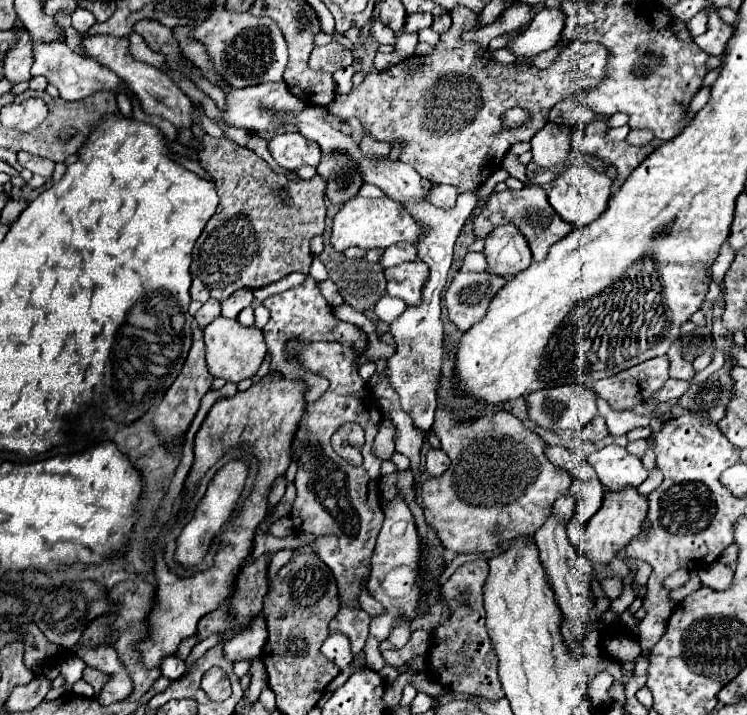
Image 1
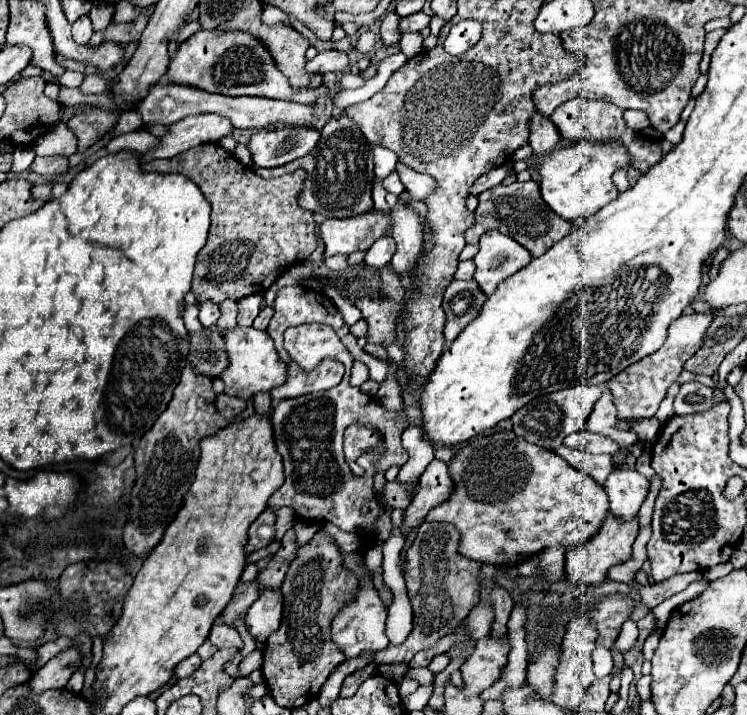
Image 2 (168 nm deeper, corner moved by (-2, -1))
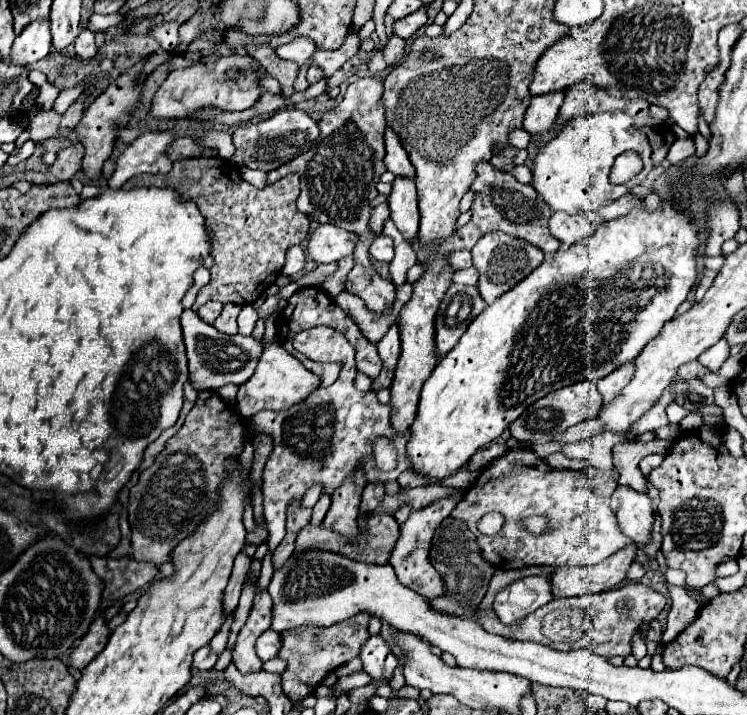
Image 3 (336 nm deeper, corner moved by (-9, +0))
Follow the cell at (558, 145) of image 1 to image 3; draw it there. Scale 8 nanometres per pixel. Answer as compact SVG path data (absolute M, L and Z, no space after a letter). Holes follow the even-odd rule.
M548 92L532 98L528 114L524 116L524 128L532 134L548 130L562 106L562 96L562 92Z

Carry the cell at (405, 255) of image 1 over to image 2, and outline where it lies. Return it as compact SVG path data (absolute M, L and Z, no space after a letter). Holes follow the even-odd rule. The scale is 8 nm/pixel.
M381 237L381 239L375 241L373 247L367 251L367 255L365 255L365 263L367 263L369 267L377 267L377 269L381 269L381 267L389 265L389 261L391 261L395 249L397 249L397 247L395 247L393 237Z

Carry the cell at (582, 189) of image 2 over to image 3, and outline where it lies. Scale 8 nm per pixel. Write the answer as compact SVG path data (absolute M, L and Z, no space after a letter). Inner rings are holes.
M612 110L612 112L602 112L602 114L584 114L584 116L576 116L572 120L568 120L564 124L564 128L560 130L560 134L556 138L552 138L546 146L542 146L536 154L536 158L532 160L532 186L536 188L536 192L542 196L542 200L550 206L552 212L566 212L566 214L578 214L578 212L588 212L588 210L600 210L604 206L608 206L610 202L618 200L620 196L628 194L632 190L634 184L640 184L650 170L654 168L652 160L650 160L652 148L650 148L650 140L648 136L644 136L644 132L640 132L634 124L632 118L626 112L620 110ZM626 150L634 150L640 154L642 162L644 162L644 170L626 184L612 184L608 180L610 168L616 160L618 154L626 152Z

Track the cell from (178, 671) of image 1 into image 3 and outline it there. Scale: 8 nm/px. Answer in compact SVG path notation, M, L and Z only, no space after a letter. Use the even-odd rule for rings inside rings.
M202 646L196 654L194 654L194 668L198 670L212 670L216 664L216 654L210 650L210 646Z

